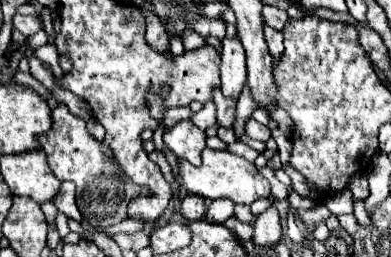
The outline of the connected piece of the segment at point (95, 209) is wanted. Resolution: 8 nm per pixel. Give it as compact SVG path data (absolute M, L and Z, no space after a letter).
M64 104L52 110L52 120L52 128L38 140L48 156L48 164L54 176L76 184L76 204L82 214L82 222L104 230L126 220L128 204L138 196L150 196L150 190L146 186L134 184L128 176L124 176L118 162L114 160L112 150L98 142L86 130L86 122L78 116L72 116Z

